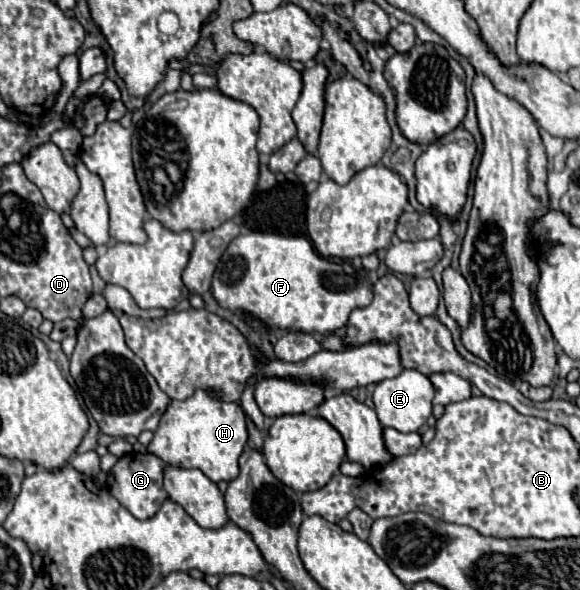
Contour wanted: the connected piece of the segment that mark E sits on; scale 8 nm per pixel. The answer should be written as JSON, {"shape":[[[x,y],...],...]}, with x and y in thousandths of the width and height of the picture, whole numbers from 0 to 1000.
{"shape":[[[698,627],[695,634],[660,644],[647,654],[643,681],[647,698],[653,705],[653,715],[660,725],[681,725],[688,732],[719,732],[726,722],[736,719],[743,698],[747,698],[747,654],[733,634],[722,634],[719,627]]]}

